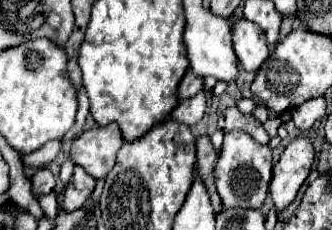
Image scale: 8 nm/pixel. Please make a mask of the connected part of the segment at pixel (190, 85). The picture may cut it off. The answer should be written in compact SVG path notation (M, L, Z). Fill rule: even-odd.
M187 70L181 86L179 86L179 100L185 100L185 98L191 98L195 96L199 90L203 88L203 78L201 76L195 76L191 70Z

